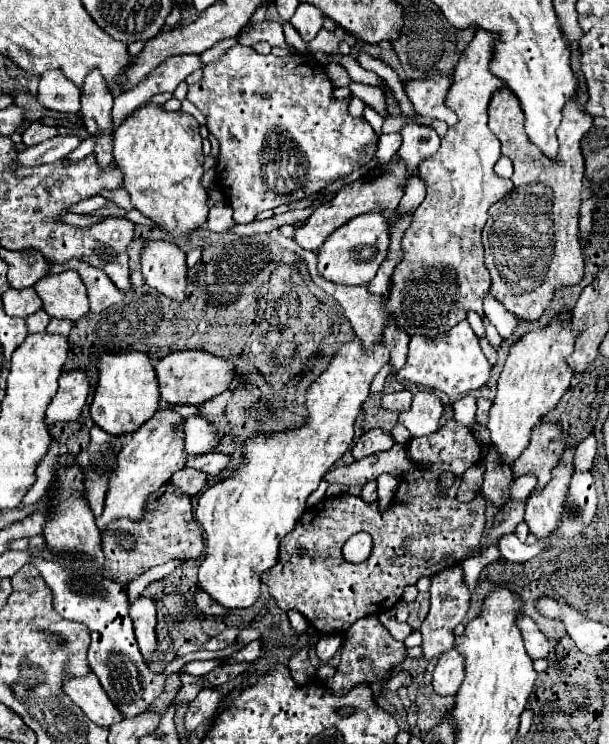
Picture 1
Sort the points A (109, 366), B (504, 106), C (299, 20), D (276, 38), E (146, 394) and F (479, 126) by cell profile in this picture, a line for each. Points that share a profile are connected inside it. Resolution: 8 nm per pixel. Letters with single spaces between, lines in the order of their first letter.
A E
B
C
D
F

